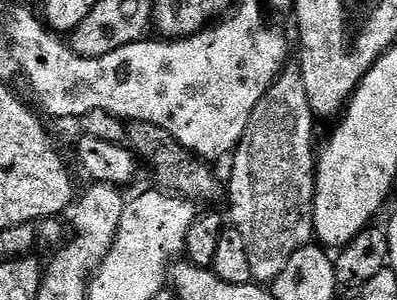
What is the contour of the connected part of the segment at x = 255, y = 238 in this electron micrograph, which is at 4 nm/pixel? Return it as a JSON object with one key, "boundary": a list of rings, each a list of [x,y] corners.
{"boundary":[[[286,65],[271,88],[255,104],[251,120],[239,140],[237,149],[231,155],[233,171],[227,178],[227,201],[229,214],[233,217],[232,229],[243,236],[247,244],[247,264],[251,266],[253,282],[272,284],[287,265],[287,260],[301,246],[311,242],[311,187],[315,177],[315,142],[313,146],[313,121],[315,115],[307,100],[307,88],[303,88],[301,67]]]}

